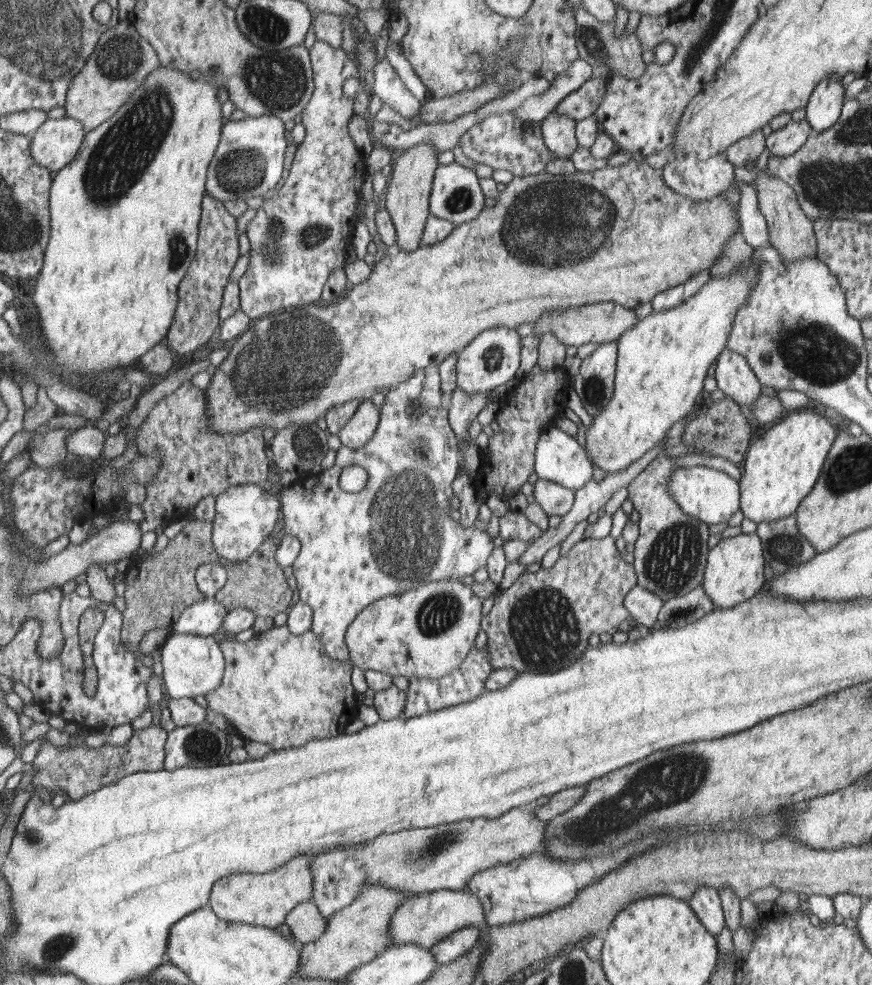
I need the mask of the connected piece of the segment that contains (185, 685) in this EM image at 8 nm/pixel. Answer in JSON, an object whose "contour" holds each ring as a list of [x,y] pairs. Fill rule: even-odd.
{"contour":[[[172,634],[160,648],[162,657],[163,684],[171,699],[206,696],[220,687],[224,663],[222,646],[214,640],[214,635],[200,636],[196,634]]]}

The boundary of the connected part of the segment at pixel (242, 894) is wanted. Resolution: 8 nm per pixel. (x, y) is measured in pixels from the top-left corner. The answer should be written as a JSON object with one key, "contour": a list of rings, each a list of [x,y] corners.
{"contour":[[[296,856],[287,864],[266,873],[234,873],[219,879],[211,890],[208,906],[225,921],[276,929],[299,904],[312,899],[311,856]]]}

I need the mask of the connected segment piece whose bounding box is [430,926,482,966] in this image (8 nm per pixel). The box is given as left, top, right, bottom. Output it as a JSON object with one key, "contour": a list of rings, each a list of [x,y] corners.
{"contour":[[[468,926],[468,928],[452,932],[452,935],[440,940],[430,948],[432,955],[436,957],[437,966],[448,964],[468,953],[475,946],[480,934],[482,934],[480,928]]]}

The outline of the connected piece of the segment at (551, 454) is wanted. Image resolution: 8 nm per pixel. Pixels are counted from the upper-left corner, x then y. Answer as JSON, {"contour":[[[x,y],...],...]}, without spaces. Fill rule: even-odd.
{"contour":[[[557,426],[540,436],[536,447],[536,478],[552,480],[576,492],[592,478],[584,448]]]}

